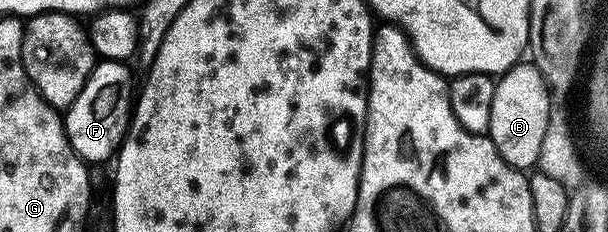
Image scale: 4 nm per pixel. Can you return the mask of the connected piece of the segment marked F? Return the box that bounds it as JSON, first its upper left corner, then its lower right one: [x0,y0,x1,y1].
[64,60,135,163]

